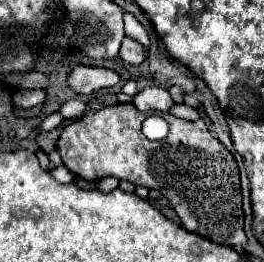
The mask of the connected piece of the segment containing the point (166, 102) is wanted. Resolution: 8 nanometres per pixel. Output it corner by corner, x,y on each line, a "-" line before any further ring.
148,87
148,89
142,89
136,97
134,97
134,105
136,109
140,111
170,111
170,107
174,105
168,89
162,89
162,87

